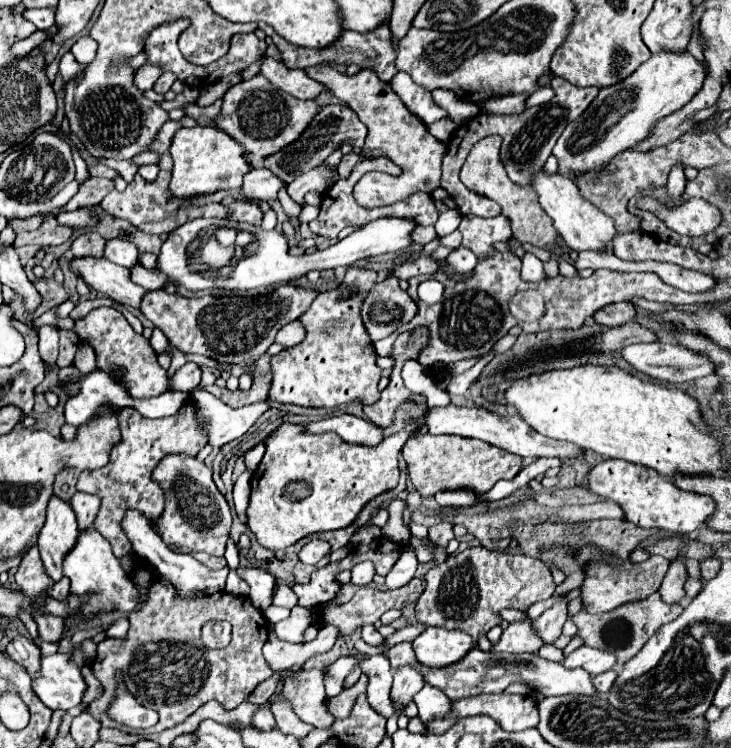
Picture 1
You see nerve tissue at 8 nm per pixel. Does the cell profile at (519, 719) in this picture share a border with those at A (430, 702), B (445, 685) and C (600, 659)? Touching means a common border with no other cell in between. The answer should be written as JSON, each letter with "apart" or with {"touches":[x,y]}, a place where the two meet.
{"A":{"touches":[443,716]},"B":{"touches":[477,695]},"C":"apart"}

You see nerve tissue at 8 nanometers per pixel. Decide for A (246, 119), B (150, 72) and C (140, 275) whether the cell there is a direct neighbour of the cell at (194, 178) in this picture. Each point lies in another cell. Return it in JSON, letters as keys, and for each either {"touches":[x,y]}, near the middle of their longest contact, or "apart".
{"A":{"touches":[232,137]},"B":"apart","C":"apart"}

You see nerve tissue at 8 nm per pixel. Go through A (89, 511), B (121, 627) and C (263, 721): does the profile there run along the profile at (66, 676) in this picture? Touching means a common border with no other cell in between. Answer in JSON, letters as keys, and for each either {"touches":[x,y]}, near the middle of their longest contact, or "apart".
{"A":"apart","B":"apart","C":"apart"}

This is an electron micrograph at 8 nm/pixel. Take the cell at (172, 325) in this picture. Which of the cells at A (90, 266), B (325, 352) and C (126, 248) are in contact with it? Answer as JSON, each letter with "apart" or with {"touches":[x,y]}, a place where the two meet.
{"A":{"touches":[141,300]},"B":{"touches":[309,306]},"C":"apart"}

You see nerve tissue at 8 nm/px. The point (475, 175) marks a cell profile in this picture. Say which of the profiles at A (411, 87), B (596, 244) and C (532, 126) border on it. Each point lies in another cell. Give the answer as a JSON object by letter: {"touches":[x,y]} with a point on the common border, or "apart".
{"A":"apart","B":{"touches":[545,210]},"C":{"touches":[499,161]}}

